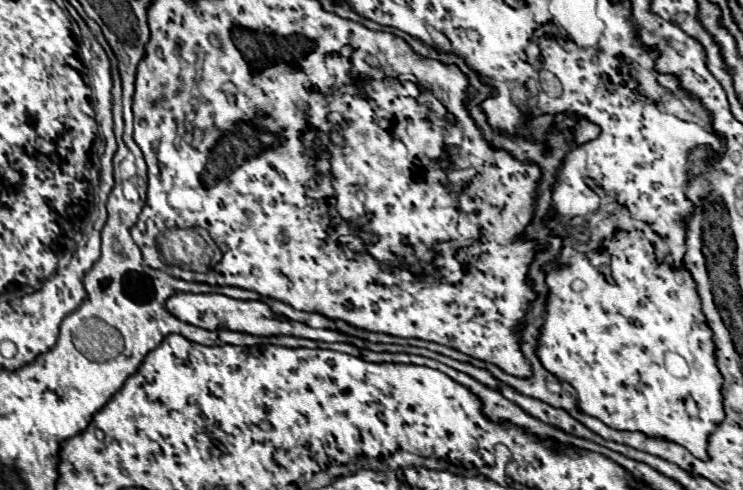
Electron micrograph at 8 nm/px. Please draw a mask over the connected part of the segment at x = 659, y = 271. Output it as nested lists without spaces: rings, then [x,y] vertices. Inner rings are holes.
[[[683,226],[677,242],[669,244],[673,244],[669,256],[659,260],[653,244],[641,232],[615,232],[613,240],[605,242],[605,250],[611,252],[609,270],[613,284],[607,282],[603,272],[595,270],[595,266],[579,250],[565,244],[559,256],[559,264],[565,268],[557,268],[557,264],[545,268],[545,282],[551,288],[551,294],[537,354],[551,374],[569,382],[577,390],[579,406],[585,414],[595,416],[617,430],[639,430],[647,436],[673,440],[687,448],[693,456],[707,460],[707,438],[717,426],[717,420],[725,416],[721,408],[721,374],[713,360],[711,332],[699,316],[701,302],[697,300],[693,278],[679,266],[681,256],[685,254]],[[689,394],[699,408],[695,418],[683,408],[683,400]]]

